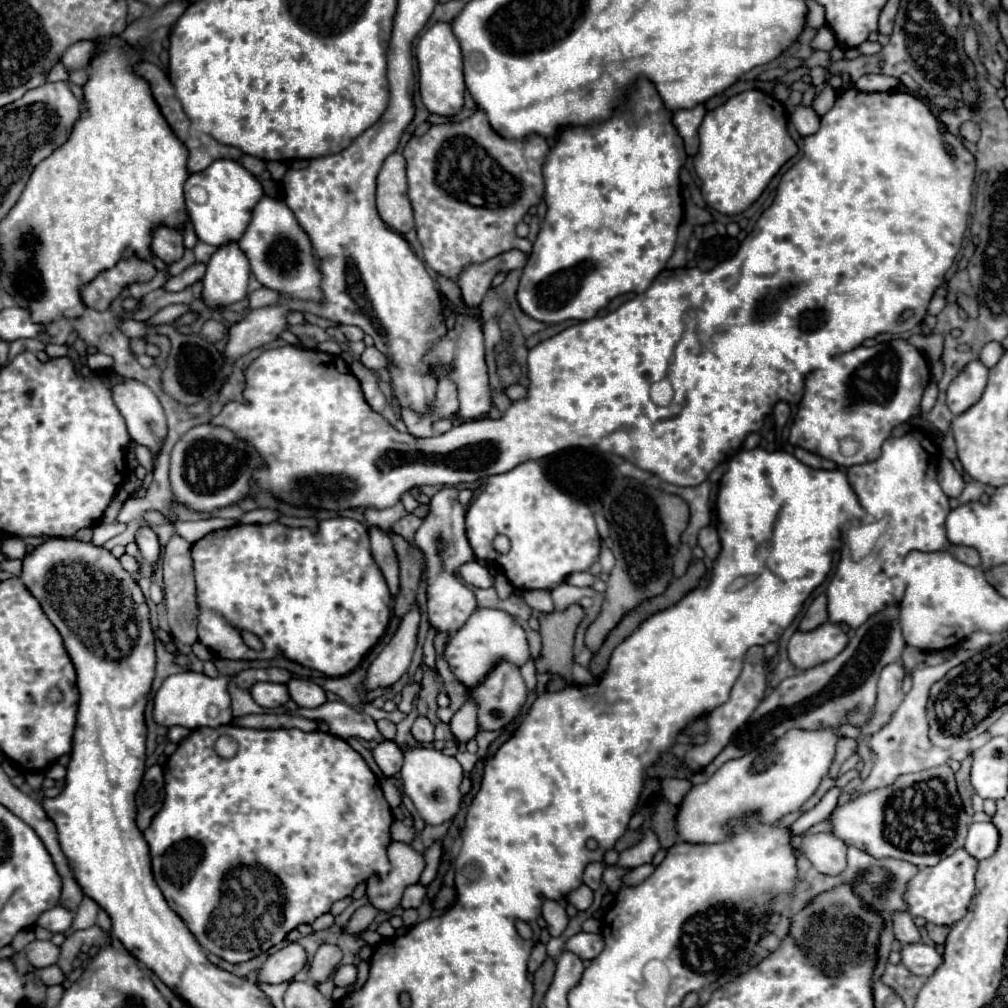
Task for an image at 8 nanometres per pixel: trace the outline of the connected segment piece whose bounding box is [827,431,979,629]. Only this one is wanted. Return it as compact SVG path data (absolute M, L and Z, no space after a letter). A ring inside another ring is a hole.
M909 431L903 437L889 437L883 443L883 453L879 459L863 465L855 465L847 469L847 477L851 487L855 489L865 513L877 513L877 519L889 517L889 529L879 537L875 549L863 557L861 561L853 561L849 555L843 555L839 561L835 575L827 587L829 599L829 621L847 623L851 629L857 629L871 615L879 613L887 605L895 605L903 598L906 585L893 583L905 555L909 551L951 551L959 561L977 567L979 553L971 547L947 547L947 535L943 523L923 521L931 519L929 515L949 515L949 499L939 487L937 479L937 463L939 463L937 445L927 439L921 431Z

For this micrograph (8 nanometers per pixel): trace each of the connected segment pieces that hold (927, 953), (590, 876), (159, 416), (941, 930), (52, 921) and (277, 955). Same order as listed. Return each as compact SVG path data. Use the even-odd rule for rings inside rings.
M925 943L905 945L901 949L901 957L903 965L919 977L931 977L937 971L937 967L943 963L943 957L937 953L937 949Z
M597 861L587 863L587 867L585 867L585 871L583 871L583 883L585 883L585 885L589 885L593 891L597 891L597 889L599 889L599 885L601 885L603 869L605 869L605 865L603 865L603 863L597 863Z
M113 373L111 383L113 383L115 405L117 405L119 413L123 415L123 419L127 421L127 429L129 429L131 439L149 447L151 453L155 455L159 451L165 435L167 435L167 419L163 415L163 407L161 407L159 399L155 397L155 393L147 385L133 381L133 379L119 379L119 375Z
M927 923L925 925L927 931L929 931L929 937L937 943L937 945L943 945L947 941L947 935L949 935L949 927L947 925L933 925L933 923Z
M63 907L47 909L35 921L37 927L43 927L51 933L63 933L65 929L71 927L71 923L73 923L73 915L71 915L71 911L63 911Z
M289 943L287 947L269 955L269 959L257 971L259 983L285 983L291 981L297 971L303 969L307 961L307 953L301 945Z

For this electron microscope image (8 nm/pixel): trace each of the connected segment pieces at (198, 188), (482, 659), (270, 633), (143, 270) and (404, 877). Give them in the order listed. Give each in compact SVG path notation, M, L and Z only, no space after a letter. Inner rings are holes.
M217 159L207 169L189 175L185 183L185 205L187 217L199 241L219 247L229 241L239 241L247 219L251 219L251 207L263 197L259 181L237 161Z
M477 609L467 623L445 643L441 657L447 661L451 673L467 687L473 689L483 683L493 671L493 667L501 661L513 663L517 667L525 665L529 659L529 647L525 639L525 631L513 617L501 609Z
M335 517L335 519L327 519L319 523L319 531L313 533L307 527L287 527L283 523L269 523L269 525L235 525L229 529L219 529L213 531L209 535L205 535L203 539L199 539L197 543L193 543L191 547L191 555L193 555L193 569L195 569L195 583L197 583L197 605L199 605L199 623L197 623L197 633L199 633L199 641L213 653L213 657L219 659L245 659L245 661L255 661L255 659L275 659L277 655L283 655L289 661L295 661L299 665L305 665L309 669L317 669L329 677L341 677L351 673L353 669L360 665L367 654L373 649L379 641L379 637L383 635L387 623L389 623L389 589L387 583L377 567L377 563L371 557L371 549L369 549L369 533L367 527L355 519L349 517ZM241 631L251 631L255 633L265 649L261 653L249 649L243 643Z
M131 255L127 259L121 259L115 267L101 271L93 281L89 281L87 285L81 287L81 299L87 307L103 311L111 305L111 301L123 291L123 287L127 287L129 283L143 283L153 279L155 275L155 267L137 257Z
M395 841L389 845L387 853L393 865L391 873L385 879L371 877L367 881L367 899L377 911L383 913L391 913L395 907L399 907L405 887L419 883L419 875L425 867L423 855L407 843Z

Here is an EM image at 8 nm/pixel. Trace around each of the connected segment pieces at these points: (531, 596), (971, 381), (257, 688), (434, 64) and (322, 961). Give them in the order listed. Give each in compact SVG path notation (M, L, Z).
M525 591L525 593L521 593L521 597L535 611L543 611L543 613L553 611L553 601L551 601L549 591Z
M971 361L949 385L947 389L947 407L953 415L965 413L975 405L987 385L987 367L981 361Z
M255 683L249 689L251 697L255 699L255 703L259 703L265 709L273 709L273 707L281 707L289 701L289 691L285 685L279 683Z
M435 23L419 37L417 63L419 63L419 93L429 113L443 115L443 117L457 115L463 109L465 81L463 81L461 47L449 23Z
M335 945L319 947L315 957L309 961L309 981L313 985L319 985L319 983L327 981L335 973L339 961L341 961L339 947L335 947Z

